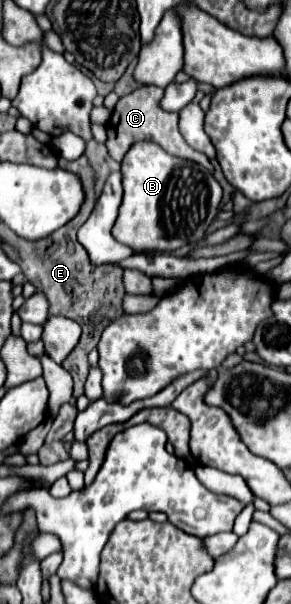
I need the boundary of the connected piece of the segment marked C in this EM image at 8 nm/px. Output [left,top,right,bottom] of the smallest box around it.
[106,87,214,173]

